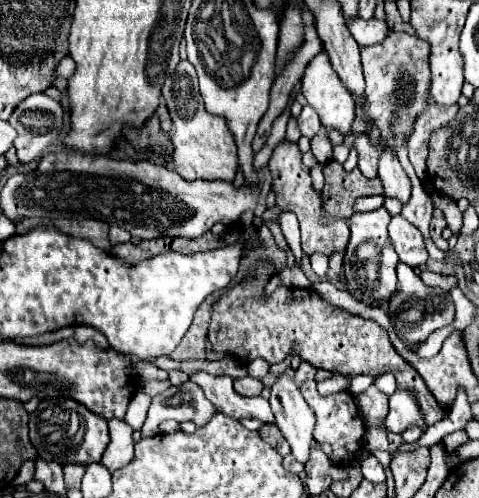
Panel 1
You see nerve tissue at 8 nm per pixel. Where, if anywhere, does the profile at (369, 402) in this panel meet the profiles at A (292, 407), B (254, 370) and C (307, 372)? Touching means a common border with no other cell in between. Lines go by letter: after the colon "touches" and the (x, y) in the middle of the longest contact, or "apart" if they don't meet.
A: apart
B: apart
C: apart

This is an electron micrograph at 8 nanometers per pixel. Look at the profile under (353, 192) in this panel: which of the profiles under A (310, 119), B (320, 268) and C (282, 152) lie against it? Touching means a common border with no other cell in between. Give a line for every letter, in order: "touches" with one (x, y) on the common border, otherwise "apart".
A: apart
B: apart
C: touches (322, 212)

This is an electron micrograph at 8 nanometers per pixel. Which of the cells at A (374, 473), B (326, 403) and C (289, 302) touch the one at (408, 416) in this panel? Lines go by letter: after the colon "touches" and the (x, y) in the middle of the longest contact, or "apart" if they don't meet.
A: apart
B: apart
C: touches (417, 402)

